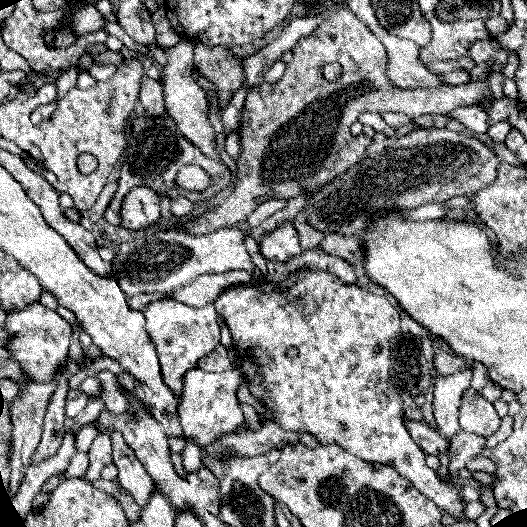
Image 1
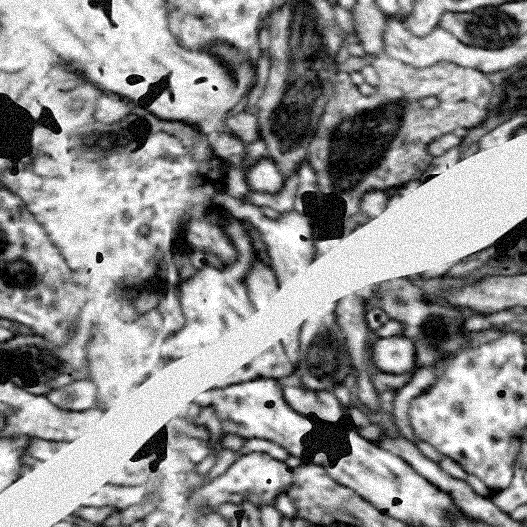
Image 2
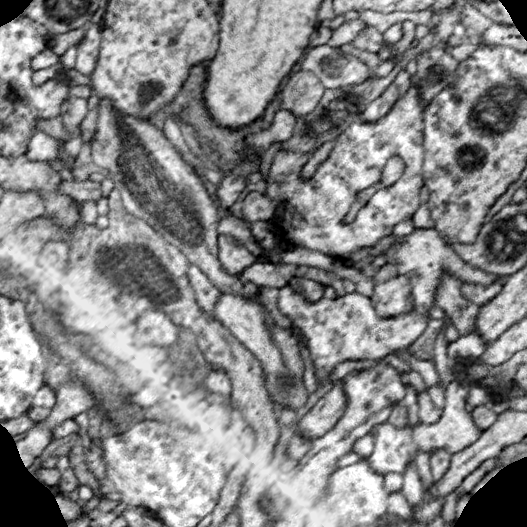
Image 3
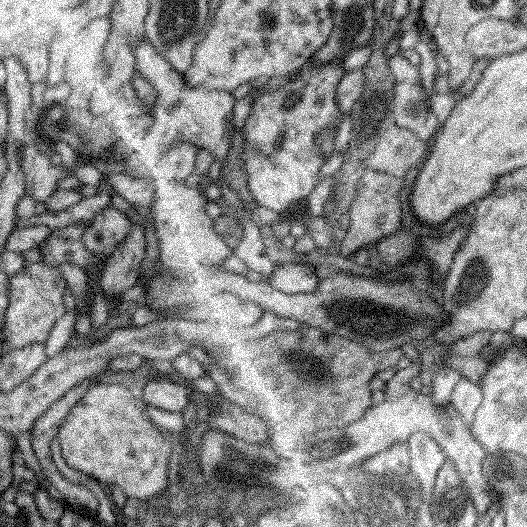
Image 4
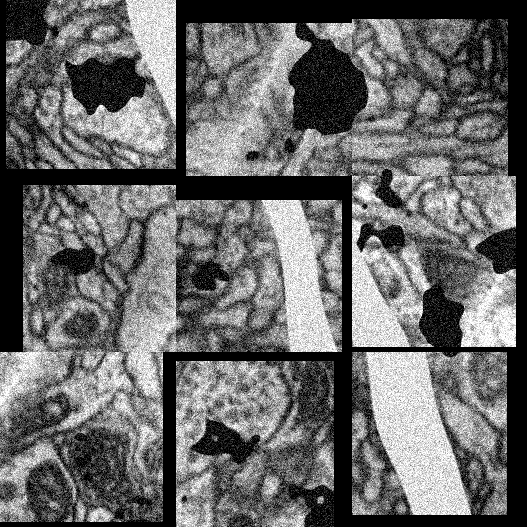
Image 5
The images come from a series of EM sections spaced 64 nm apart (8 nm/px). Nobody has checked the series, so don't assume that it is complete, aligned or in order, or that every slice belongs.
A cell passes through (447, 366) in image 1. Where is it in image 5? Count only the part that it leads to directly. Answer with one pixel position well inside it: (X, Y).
(83, 322)

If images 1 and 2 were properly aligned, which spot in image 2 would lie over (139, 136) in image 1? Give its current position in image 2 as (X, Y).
(461, 342)

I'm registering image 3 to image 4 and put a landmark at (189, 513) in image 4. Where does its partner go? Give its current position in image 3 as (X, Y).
(78, 438)

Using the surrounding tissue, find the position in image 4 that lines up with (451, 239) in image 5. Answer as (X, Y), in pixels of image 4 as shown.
(248, 424)

